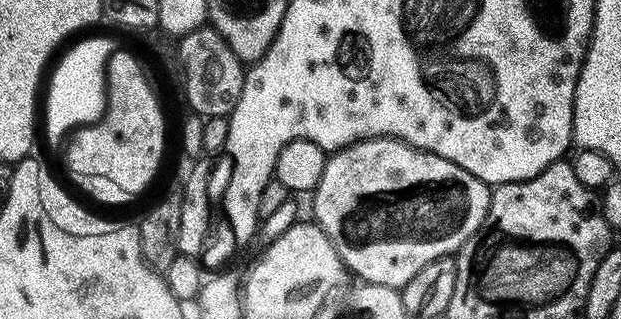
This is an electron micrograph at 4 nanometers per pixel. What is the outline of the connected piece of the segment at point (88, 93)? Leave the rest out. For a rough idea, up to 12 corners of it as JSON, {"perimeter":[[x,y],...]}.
{"perimeter":[[107,37],[76,40],[47,93],[47,137],[66,150],[105,115]]}

